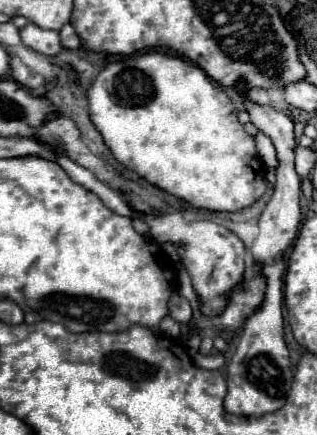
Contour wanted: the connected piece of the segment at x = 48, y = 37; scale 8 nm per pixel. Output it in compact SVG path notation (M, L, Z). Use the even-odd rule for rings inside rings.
M29 24L21 30L21 40L25 46L33 48L35 52L41 52L45 56L55 56L63 50L61 46L61 38L59 32L55 30L43 30L35 24Z

